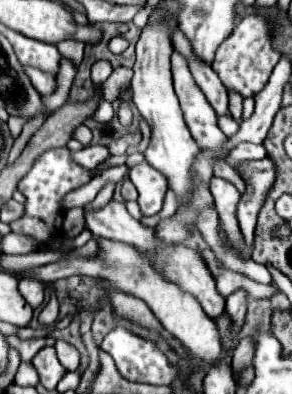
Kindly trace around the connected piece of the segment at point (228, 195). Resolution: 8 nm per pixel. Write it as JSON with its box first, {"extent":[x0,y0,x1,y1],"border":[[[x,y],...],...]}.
{"extent":[211,178,251,256],"border":[[[221,178],[211,180],[211,194],[215,198],[215,208],[221,216],[221,232],[225,232],[225,240],[237,248],[239,256],[251,256],[251,250],[245,248],[245,240],[241,240],[241,230],[237,228],[237,200],[241,198],[239,190]]]}

